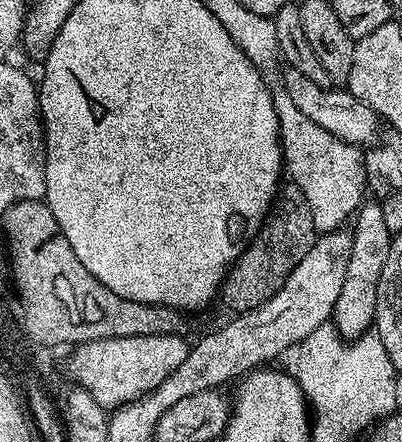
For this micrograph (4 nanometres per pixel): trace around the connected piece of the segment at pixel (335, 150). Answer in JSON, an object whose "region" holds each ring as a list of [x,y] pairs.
{"region":[[[284,89],[273,91],[273,104],[284,170],[291,182],[303,189],[303,197],[311,205],[311,217],[315,217],[315,229],[319,233],[342,230],[356,216],[367,195],[362,148],[335,137],[327,129],[319,129],[311,117],[295,109],[295,101]]]}

